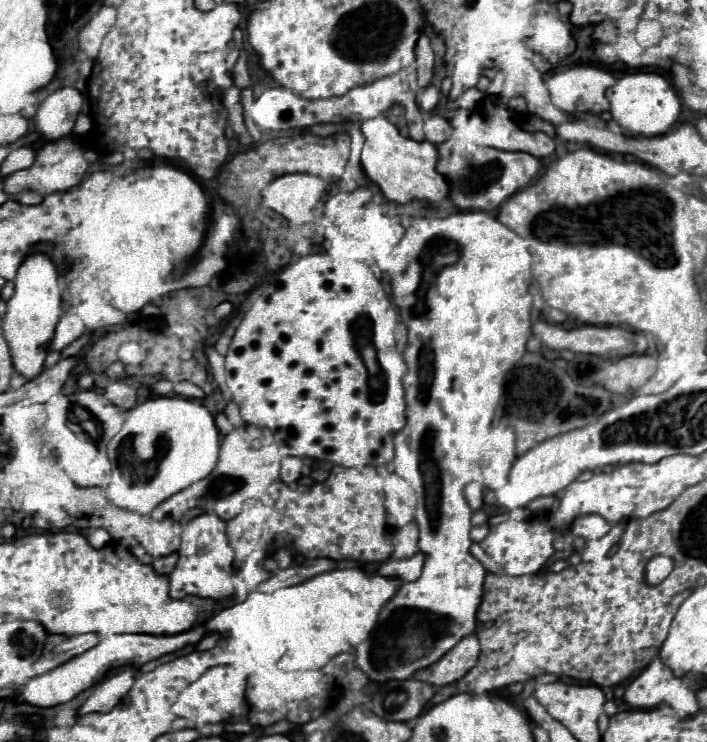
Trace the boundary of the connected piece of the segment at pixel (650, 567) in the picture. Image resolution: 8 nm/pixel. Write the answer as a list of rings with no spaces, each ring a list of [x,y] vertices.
[[[656,555],[646,563],[646,583],[656,585],[654,581],[664,581],[674,567],[674,561],[664,555]]]

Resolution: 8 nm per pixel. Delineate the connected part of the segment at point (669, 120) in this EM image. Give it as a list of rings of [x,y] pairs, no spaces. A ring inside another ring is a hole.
[[[626,73],[608,89],[606,93],[610,101],[612,119],[628,133],[638,137],[660,137],[666,135],[680,115],[680,99],[672,89],[668,77],[658,73]]]

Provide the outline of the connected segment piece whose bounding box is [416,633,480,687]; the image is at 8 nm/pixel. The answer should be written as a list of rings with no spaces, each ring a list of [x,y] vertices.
[[[470,633],[460,643],[456,643],[440,661],[436,661],[428,669],[420,671],[416,677],[418,679],[424,677],[434,687],[450,685],[450,683],[458,681],[460,677],[464,677],[476,665],[478,655],[480,655],[478,637],[476,637],[476,633]]]

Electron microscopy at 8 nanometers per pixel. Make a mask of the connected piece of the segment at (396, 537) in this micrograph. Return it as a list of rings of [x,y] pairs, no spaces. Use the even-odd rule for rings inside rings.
[[[412,521],[406,527],[398,529],[392,535],[394,541],[394,559],[406,559],[412,557],[414,553],[418,553],[418,525]]]

